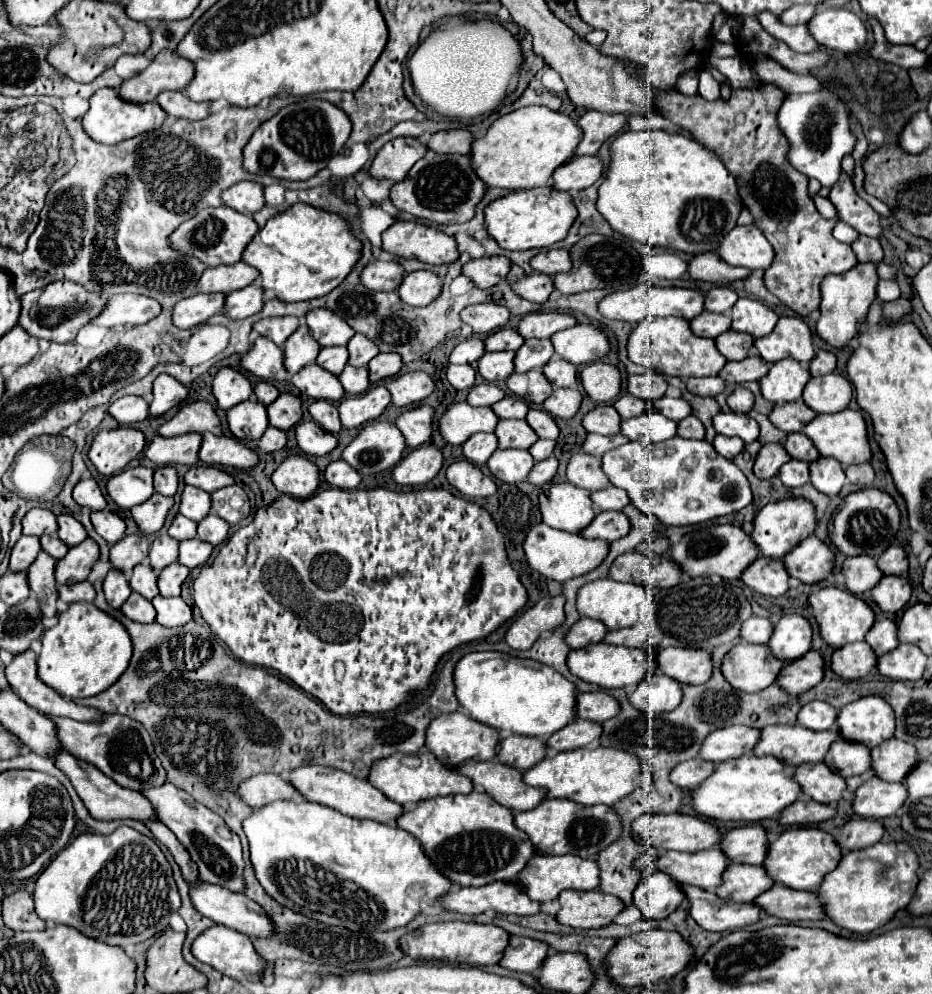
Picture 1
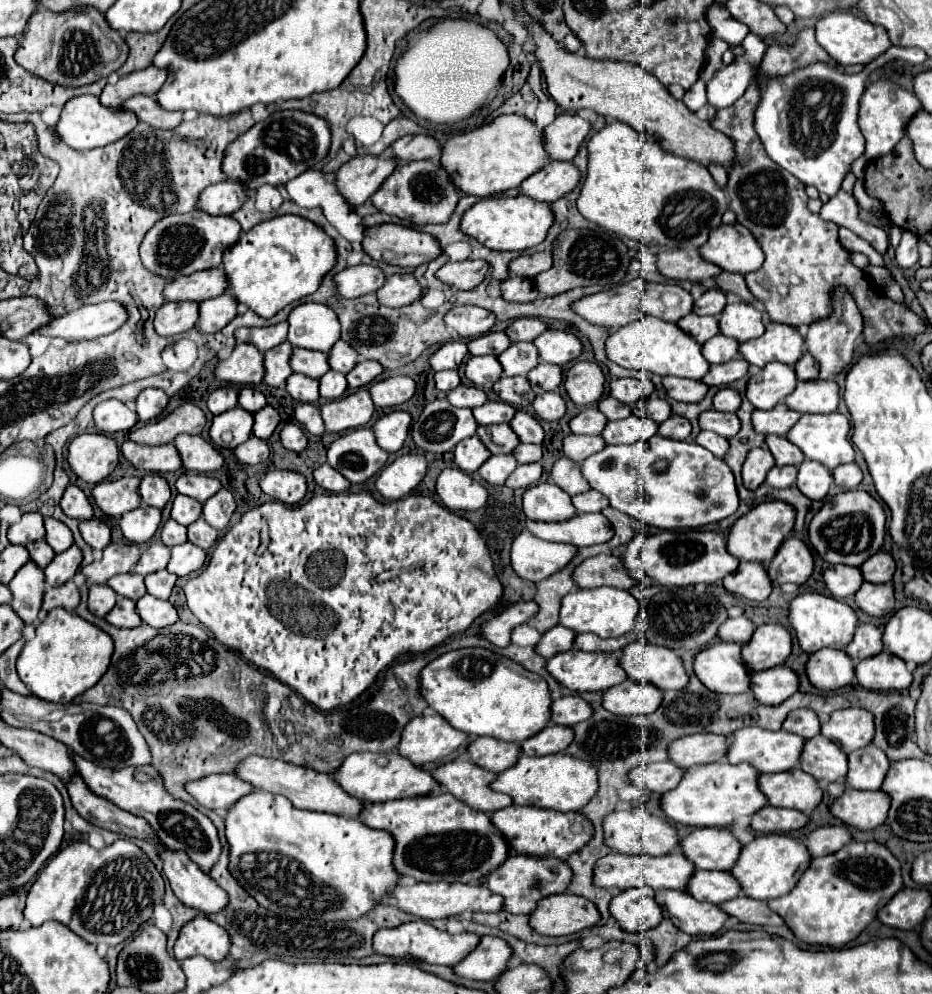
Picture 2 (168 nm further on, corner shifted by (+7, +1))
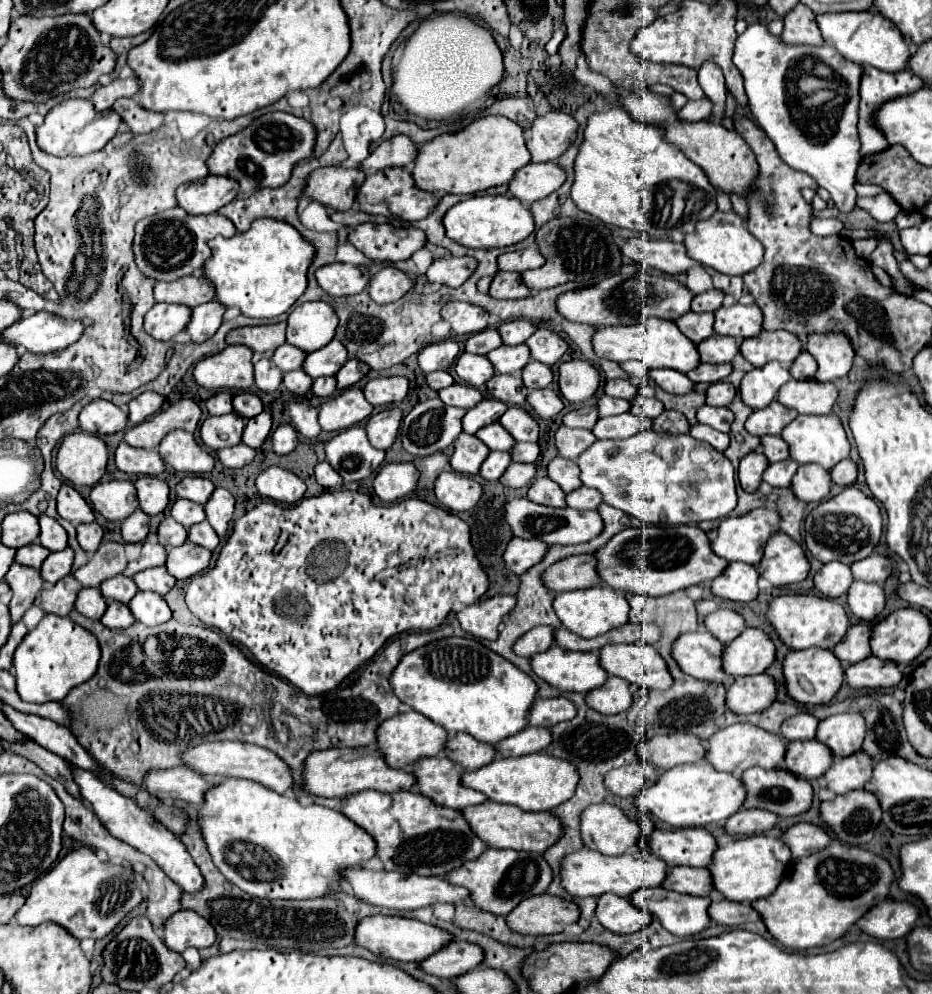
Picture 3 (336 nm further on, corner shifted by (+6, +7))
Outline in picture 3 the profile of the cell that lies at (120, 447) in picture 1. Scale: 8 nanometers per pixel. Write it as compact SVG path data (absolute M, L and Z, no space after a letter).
M74 432L62 440L56 456L56 468L76 486L94 486L106 472L108 456L108 446L100 436Z

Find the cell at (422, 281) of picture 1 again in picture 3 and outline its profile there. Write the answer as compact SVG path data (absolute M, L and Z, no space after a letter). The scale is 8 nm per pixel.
M386 266L370 280L368 294L372 296L374 302L388 304L388 302L400 300L412 288L414 288L414 280L406 272L394 266Z

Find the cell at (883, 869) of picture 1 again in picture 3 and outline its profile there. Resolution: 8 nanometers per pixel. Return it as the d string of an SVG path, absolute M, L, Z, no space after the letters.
M832 840L832 844L828 844L824 850L792 862L790 870L786 872L774 894L762 900L754 900L752 906L762 914L768 930L778 942L794 950L806 950L806 948L826 946L838 940L840 936L844 936L848 928L854 926L874 904L888 898L892 880L894 880L894 870L886 858L858 846L842 844L840 840Z

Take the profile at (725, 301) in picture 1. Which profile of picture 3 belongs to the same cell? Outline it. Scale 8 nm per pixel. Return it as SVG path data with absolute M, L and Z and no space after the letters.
M708 290L704 294L694 296L692 300L692 310L694 312L716 312L722 306L724 300L724 292L722 290Z

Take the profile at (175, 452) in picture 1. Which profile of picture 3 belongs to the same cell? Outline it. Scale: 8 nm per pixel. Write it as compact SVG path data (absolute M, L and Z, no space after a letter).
M120 442L114 460L118 470L136 476L158 476L166 470L166 464L162 464L162 456L158 456L156 450L134 448L126 442Z

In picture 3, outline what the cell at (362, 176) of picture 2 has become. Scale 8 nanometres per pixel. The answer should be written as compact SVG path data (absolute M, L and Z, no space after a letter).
M318 168L310 174L304 194L322 202L324 206L332 206L342 212L354 206L362 180L366 180L366 172L362 172L362 168Z

